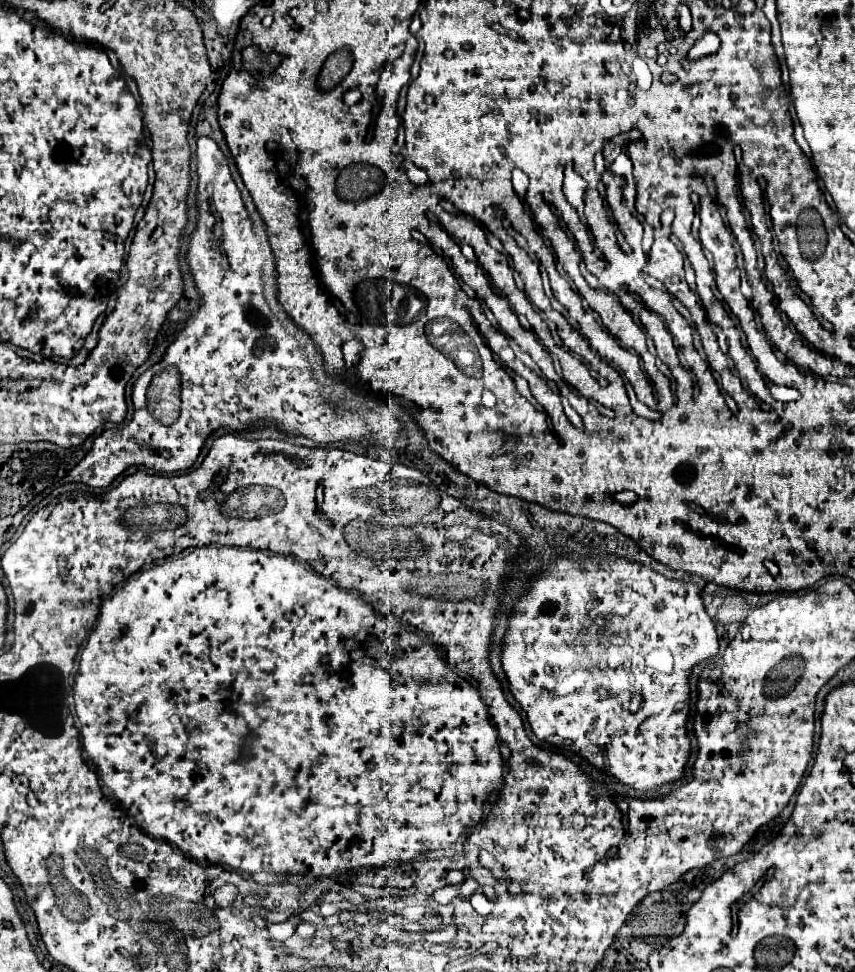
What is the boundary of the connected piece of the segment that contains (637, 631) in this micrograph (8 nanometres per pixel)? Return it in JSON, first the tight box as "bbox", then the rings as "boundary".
{"bbox":[502,558,718,792],"boundary":[[[558,558],[544,566],[544,578],[532,584],[530,596],[518,600],[514,604],[514,618],[510,624],[510,632],[506,636],[506,644],[502,648],[502,668],[508,678],[510,690],[514,698],[524,708],[528,722],[534,734],[552,746],[560,746],[566,750],[576,752],[578,756],[586,758],[590,764],[604,768],[612,776],[616,776],[622,784],[628,784],[636,792],[648,792],[658,788],[660,784],[672,782],[682,776],[684,764],[690,756],[690,740],[686,736],[686,718],[688,718],[688,676],[690,670],[712,656],[718,654],[718,636],[714,630],[712,618],[706,614],[702,606],[700,592],[694,584],[686,580],[666,578],[660,572],[630,562],[626,558],[608,558],[608,560],[592,560],[592,558]]]}

